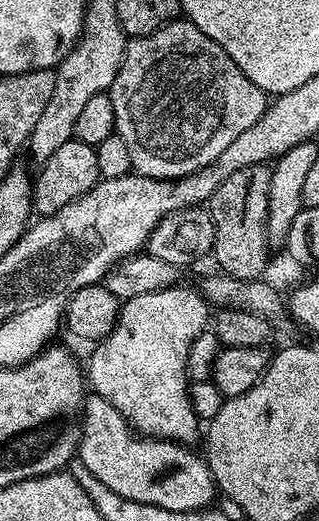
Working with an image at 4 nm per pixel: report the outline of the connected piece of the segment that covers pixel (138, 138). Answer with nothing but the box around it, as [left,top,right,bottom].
[109,18,269,180]

